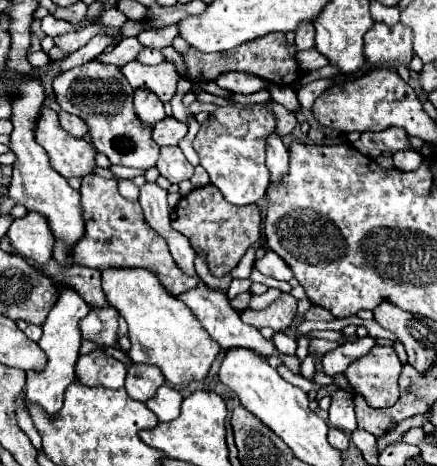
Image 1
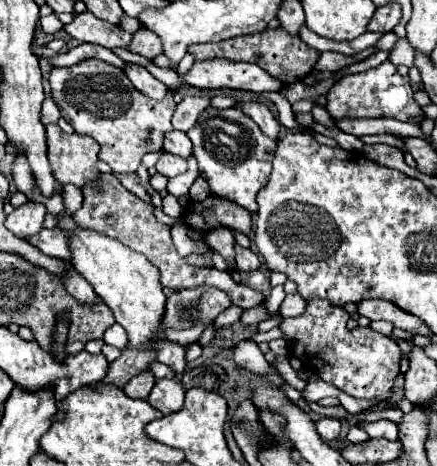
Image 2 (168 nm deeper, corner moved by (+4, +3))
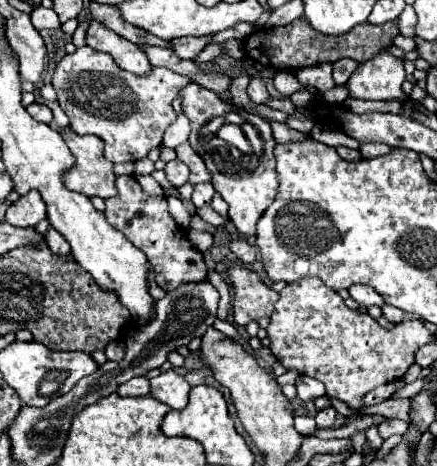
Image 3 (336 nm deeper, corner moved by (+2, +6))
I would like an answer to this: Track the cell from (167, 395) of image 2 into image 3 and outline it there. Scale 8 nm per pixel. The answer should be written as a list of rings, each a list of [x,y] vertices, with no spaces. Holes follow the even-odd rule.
[[[173,369],[151,379],[151,395],[167,403],[171,409],[183,409],[187,405],[189,389],[191,385],[185,381],[185,377],[177,375]]]

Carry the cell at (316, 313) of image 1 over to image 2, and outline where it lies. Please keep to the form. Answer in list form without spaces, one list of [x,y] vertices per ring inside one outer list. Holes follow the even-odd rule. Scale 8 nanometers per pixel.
[[[287,294],[281,308],[279,308],[279,312],[281,312],[283,318],[295,318],[295,316],[303,314],[305,308],[307,308],[307,302],[299,294],[293,294],[293,296]]]

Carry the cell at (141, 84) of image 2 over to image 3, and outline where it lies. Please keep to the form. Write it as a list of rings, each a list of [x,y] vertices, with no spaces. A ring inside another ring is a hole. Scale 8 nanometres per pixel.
[[[95,19],[89,21],[87,45],[97,51],[109,53],[115,59],[115,63],[129,73],[135,73],[135,75],[149,73],[151,65],[149,65],[149,59],[145,57],[145,53],[141,53],[141,49],[137,45],[125,41],[121,35],[113,33],[105,25],[99,25],[99,21],[95,21]]]

